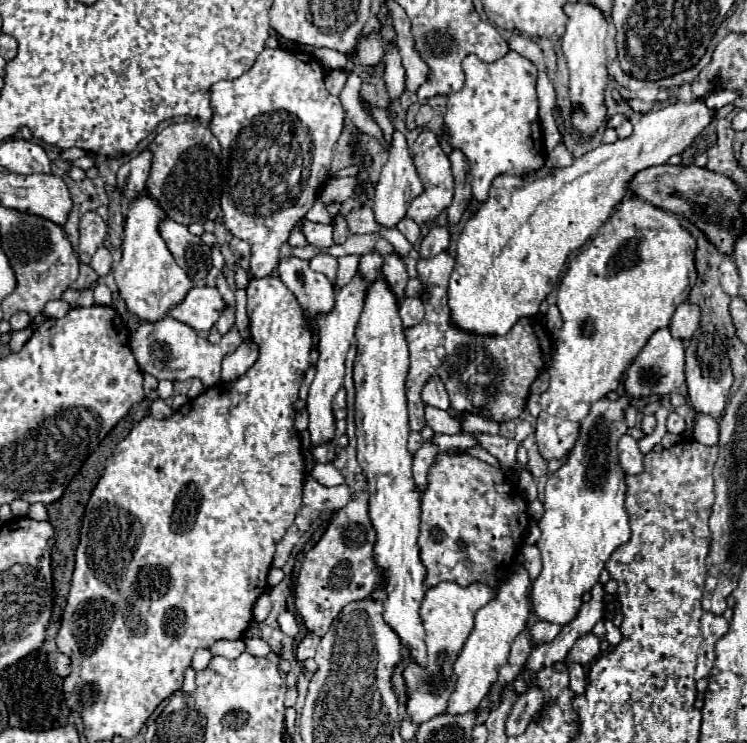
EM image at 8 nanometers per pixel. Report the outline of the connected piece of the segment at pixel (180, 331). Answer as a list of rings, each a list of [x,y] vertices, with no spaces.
[[[167,317],[157,323],[141,323],[141,327],[131,335],[131,349],[143,373],[153,375],[159,381],[185,381],[197,377],[205,387],[213,387],[215,383],[219,383],[223,357],[233,353],[239,345],[239,331],[229,331],[217,345],[213,345],[205,337],[199,337],[191,327],[173,317]]]

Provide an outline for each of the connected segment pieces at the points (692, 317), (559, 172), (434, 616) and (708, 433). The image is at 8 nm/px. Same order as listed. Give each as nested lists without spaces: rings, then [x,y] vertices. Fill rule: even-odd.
[[[681,303],[673,313],[669,331],[677,339],[689,339],[695,333],[695,329],[699,327],[699,319],[701,319],[701,311],[697,305]]]
[[[705,97],[691,103],[675,101],[661,107],[659,111],[645,113],[627,139],[615,143],[601,143],[575,159],[571,167],[549,169],[527,173],[523,177],[499,175],[489,191],[489,199],[481,209],[465,223],[457,243],[457,267],[453,267],[449,279],[449,307],[451,321],[459,329],[477,335],[505,335],[521,317],[535,317],[541,301],[549,295],[553,285],[559,281],[559,273],[573,249],[579,249],[589,237],[593,237],[615,207],[629,195],[629,181],[635,173],[663,165],[671,155],[681,155],[693,139],[715,119],[715,111],[705,105]]]
[[[443,581],[431,589],[427,589],[419,617],[425,627],[425,643],[427,643],[427,665],[419,667],[415,661],[407,661],[403,669],[405,689],[407,689],[407,701],[405,701],[405,715],[421,725],[441,713],[445,713],[449,697],[457,685],[457,677],[453,675],[453,663],[463,649],[471,629],[473,629],[473,617],[477,609],[487,605],[495,597],[495,589],[489,589],[487,585],[473,583],[469,587],[461,587],[451,581]]]
[[[699,413],[699,415],[695,417],[693,437],[695,437],[699,443],[705,443],[705,445],[717,445],[717,441],[719,441],[719,423],[717,423],[711,415]]]

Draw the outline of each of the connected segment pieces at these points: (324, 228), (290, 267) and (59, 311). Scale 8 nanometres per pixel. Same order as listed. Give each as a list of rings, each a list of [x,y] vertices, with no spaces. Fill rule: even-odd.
[[[303,221],[303,233],[307,237],[307,241],[319,249],[331,247],[333,243],[333,231],[331,225],[321,225],[321,223],[311,223],[311,221]]]
[[[297,257],[281,259],[279,277],[285,287],[297,297],[299,305],[305,311],[309,327],[317,313],[329,313],[333,309],[335,293],[331,281],[323,273],[313,271],[307,261]]]
[[[49,301],[47,305],[45,305],[45,309],[43,309],[43,315],[45,317],[65,317],[65,313],[69,311],[71,307],[65,303],[65,301]]]

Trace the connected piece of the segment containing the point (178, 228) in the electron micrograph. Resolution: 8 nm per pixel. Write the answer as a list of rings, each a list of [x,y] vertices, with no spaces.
[[[171,219],[159,223],[159,233],[167,243],[167,249],[175,257],[177,265],[193,279],[205,279],[211,269],[211,249],[201,241],[201,237],[191,235],[185,225]]]

